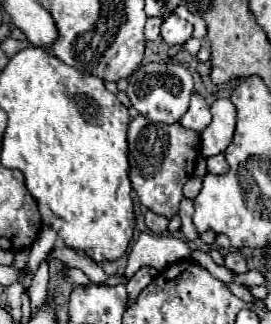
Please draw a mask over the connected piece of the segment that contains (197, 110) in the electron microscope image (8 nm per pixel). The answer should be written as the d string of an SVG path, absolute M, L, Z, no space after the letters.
M193 94L191 96L191 104L189 104L189 108L183 114L179 124L183 128L195 130L195 132L203 132L209 126L209 120L211 120L211 112L209 112L207 102L199 94Z

